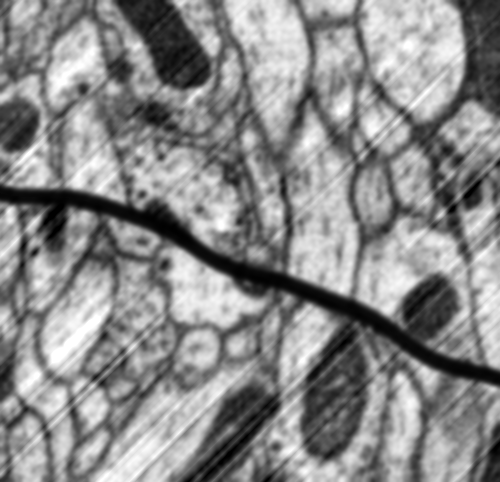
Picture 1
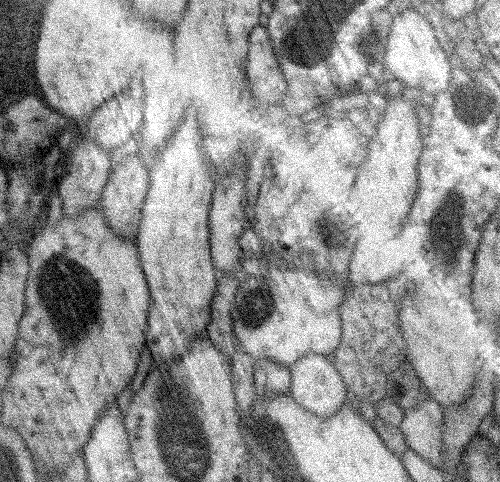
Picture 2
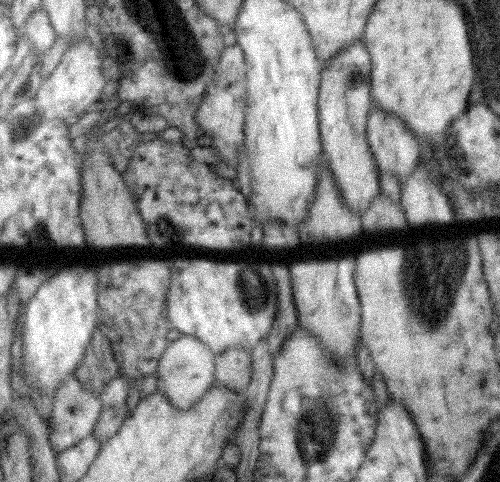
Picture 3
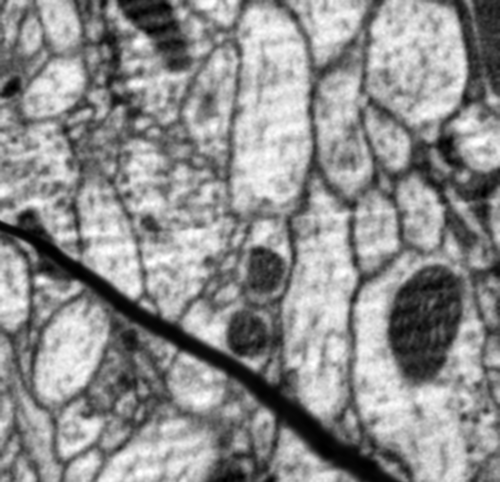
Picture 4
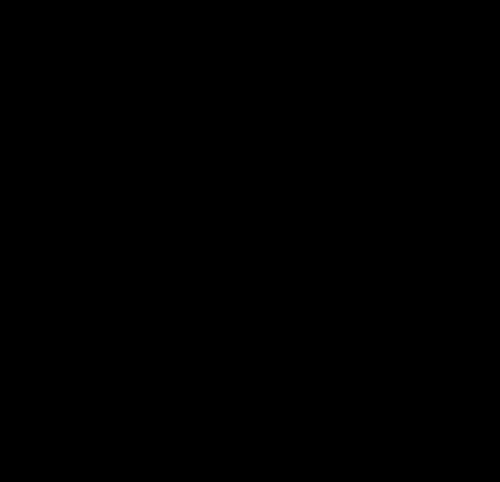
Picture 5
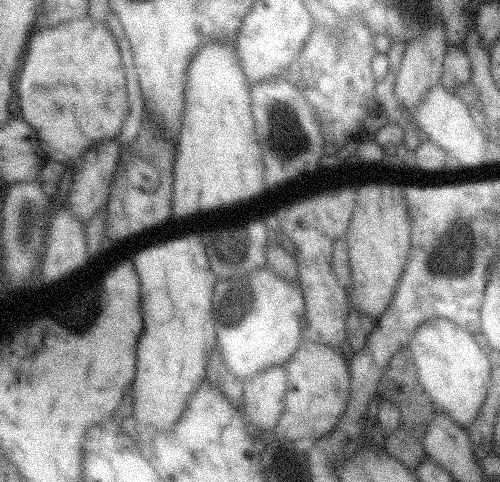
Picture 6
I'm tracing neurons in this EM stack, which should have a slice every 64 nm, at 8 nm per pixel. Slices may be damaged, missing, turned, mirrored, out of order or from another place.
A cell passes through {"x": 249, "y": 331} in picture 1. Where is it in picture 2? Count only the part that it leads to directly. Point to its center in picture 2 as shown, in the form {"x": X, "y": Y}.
{"x": 271, "y": 380}

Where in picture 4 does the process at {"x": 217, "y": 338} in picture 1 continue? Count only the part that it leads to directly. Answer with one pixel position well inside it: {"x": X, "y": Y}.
{"x": 197, "y": 382}

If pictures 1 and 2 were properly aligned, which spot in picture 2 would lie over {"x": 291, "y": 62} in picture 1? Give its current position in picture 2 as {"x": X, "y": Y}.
{"x": 197, "y": 44}

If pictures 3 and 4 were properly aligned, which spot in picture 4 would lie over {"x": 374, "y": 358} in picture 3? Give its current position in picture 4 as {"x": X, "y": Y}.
{"x": 362, "y": 399}

